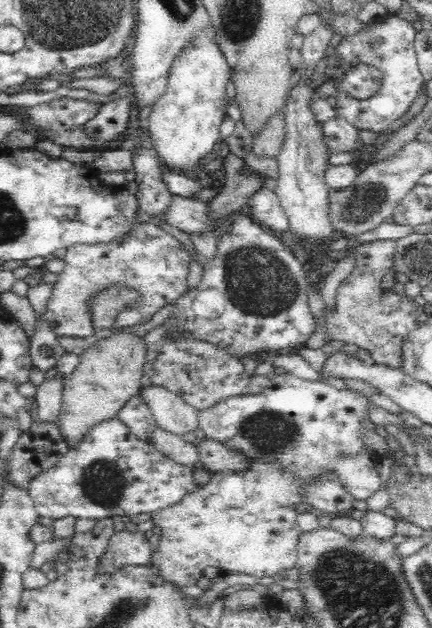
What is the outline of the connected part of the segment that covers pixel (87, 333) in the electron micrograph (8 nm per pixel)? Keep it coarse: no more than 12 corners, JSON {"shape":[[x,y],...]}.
{"shape":[[157,224],[113,243],[73,245],[45,318],[58,337],[93,338],[86,303],[127,284],[149,321],[187,289],[191,258]]}

